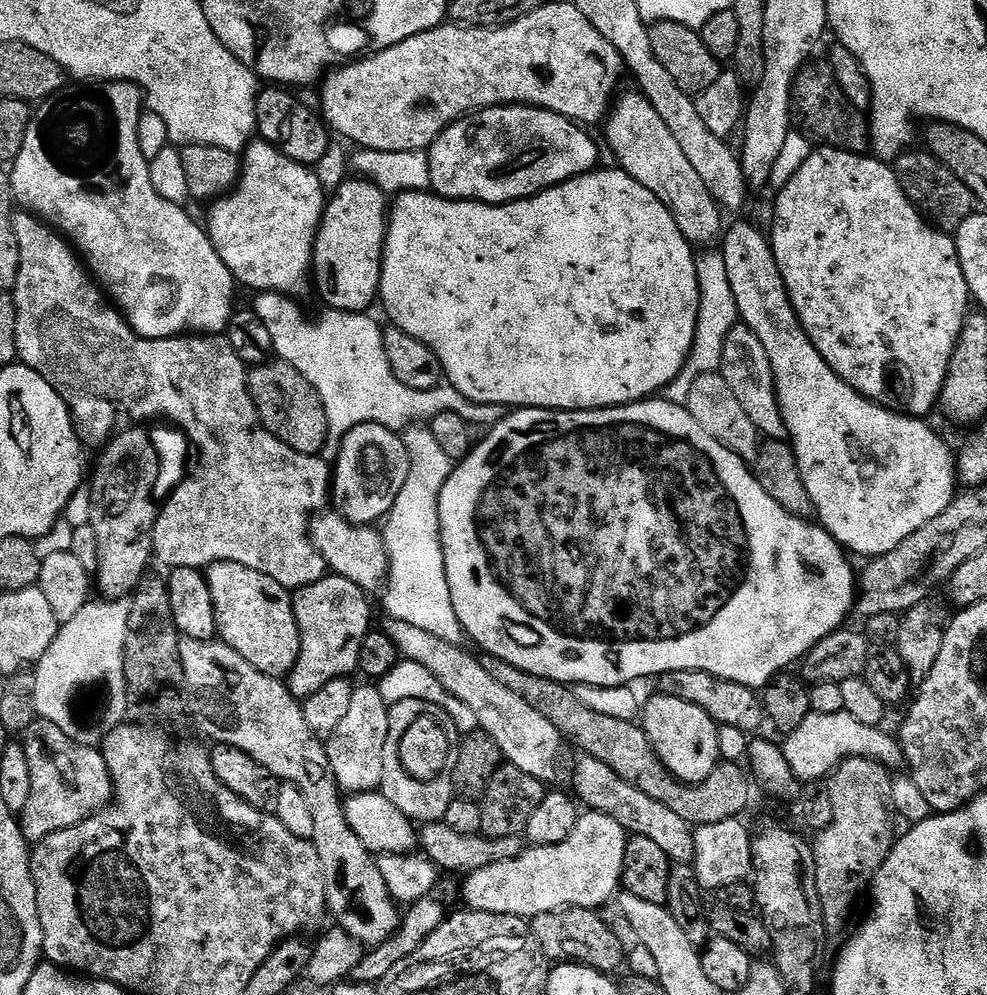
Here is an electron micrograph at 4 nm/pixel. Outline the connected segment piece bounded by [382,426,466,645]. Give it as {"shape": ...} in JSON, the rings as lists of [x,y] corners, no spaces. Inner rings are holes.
{"shape":[[[431,427],[412,428],[403,433],[403,438],[410,458],[410,474],[406,474],[406,482],[382,528],[388,551],[388,579],[382,592],[384,608],[391,619],[410,622],[410,626],[418,626],[418,630],[426,630],[426,634],[434,634],[442,642],[463,645],[466,633],[450,598],[444,547],[440,541],[440,495],[454,461],[446,458]]]}

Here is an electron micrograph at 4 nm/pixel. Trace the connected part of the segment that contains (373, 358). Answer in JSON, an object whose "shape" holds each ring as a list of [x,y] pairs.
{"shape":[[[261,292],[255,297],[256,305],[254,311],[261,320],[262,325],[270,330],[270,337],[275,348],[275,355],[281,361],[294,366],[314,390],[322,398],[322,406],[326,410],[328,419],[328,443],[324,446],[322,453],[324,461],[330,466],[335,465],[336,456],[340,452],[340,442],[354,426],[363,424],[381,424],[392,429],[393,433],[400,434],[411,424],[416,424],[419,420],[430,422],[438,414],[449,412],[458,414],[460,418],[466,418],[466,422],[473,426],[491,426],[504,419],[506,409],[503,404],[475,404],[470,402],[458,390],[454,390],[451,384],[445,382],[434,390],[410,390],[410,386],[402,386],[398,378],[394,378],[394,370],[390,370],[390,362],[386,358],[386,346],[384,345],[384,328],[376,325],[371,320],[371,315],[362,312],[337,312],[335,310],[325,311],[325,316],[320,316],[317,320],[307,320],[304,312],[299,308],[297,301],[293,297],[283,295],[279,292]]]}

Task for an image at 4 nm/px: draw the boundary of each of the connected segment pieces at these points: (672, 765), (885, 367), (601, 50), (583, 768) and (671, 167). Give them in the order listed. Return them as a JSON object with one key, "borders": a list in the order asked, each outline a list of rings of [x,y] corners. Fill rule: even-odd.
{"borders":[[[[653,694],[648,704],[642,708],[642,727],[652,743],[658,758],[671,770],[676,779],[684,784],[700,784],[721,763],[719,752],[719,727],[694,702],[684,702],[682,698]]],[[[817,147],[808,155],[806,162],[802,162],[798,174],[794,174],[794,178],[790,178],[790,182],[783,184],[779,190],[781,192],[776,196],[776,209],[772,212],[772,253],[778,262],[778,270],[782,274],[782,282],[786,286],[790,302],[818,354],[826,358],[830,370],[834,370],[840,380],[844,380],[867,400],[889,408],[891,412],[903,412],[905,416],[931,417],[931,412],[937,411],[944,384],[948,381],[954,346],[970,315],[966,274],[962,274],[962,262],[958,258],[955,239],[949,233],[933,228],[913,206],[910,198],[906,198],[895,171],[885,161],[868,154]]],[[[546,2],[538,11],[527,12],[522,18],[504,24],[501,28],[469,28],[455,22],[445,22],[439,28],[431,28],[429,32],[423,32],[417,36],[407,36],[402,42],[389,44],[376,51],[365,55],[363,58],[353,59],[351,62],[329,71],[322,81],[322,87],[319,89],[319,91],[321,90],[321,105],[319,104],[319,107],[322,109],[323,119],[329,129],[335,135],[337,132],[338,135],[345,136],[345,138],[340,138],[347,141],[349,145],[351,145],[350,143],[357,144],[355,147],[360,150],[369,148],[370,150],[382,150],[383,152],[422,152],[431,148],[432,143],[440,137],[449,124],[456,123],[465,114],[475,114],[486,108],[511,106],[513,104],[545,108],[547,112],[565,116],[567,120],[579,122],[584,126],[596,124],[600,119],[601,123],[609,115],[610,105],[617,95],[616,87],[619,86],[620,79],[626,76],[624,59],[620,56],[618,50],[590,24],[589,18],[586,18],[586,15],[582,14],[572,2],[566,2],[566,4]]],[[[581,755],[579,759],[580,773],[576,776],[574,796],[585,809],[610,814],[624,827],[625,832],[634,836],[651,838],[660,849],[666,850],[673,864],[692,864],[695,861],[696,834],[693,825],[688,824],[686,818],[681,818],[678,814],[674,814],[674,810],[662,806],[662,802],[654,802],[650,794],[642,794],[638,786],[614,774],[614,770],[606,766],[606,762],[598,762],[598,758],[586,755]]],[[[639,91],[628,92],[615,101],[607,117],[608,144],[617,156],[619,167],[630,174],[646,190],[650,190],[672,211],[682,234],[693,246],[712,246],[721,239],[720,215],[722,209],[711,196],[689,159],[682,154],[677,139],[666,128],[654,106]],[[621,99],[621,100],[620,100]],[[620,100],[620,101],[619,101]]]]}

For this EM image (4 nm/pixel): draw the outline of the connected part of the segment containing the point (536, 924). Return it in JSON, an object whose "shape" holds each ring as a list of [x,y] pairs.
{"shape":[[[563,908],[550,914],[538,914],[530,920],[532,936],[549,961],[585,964],[587,968],[612,974],[619,964],[625,963],[626,946],[624,948],[615,930],[600,915],[599,911],[590,908]]]}

